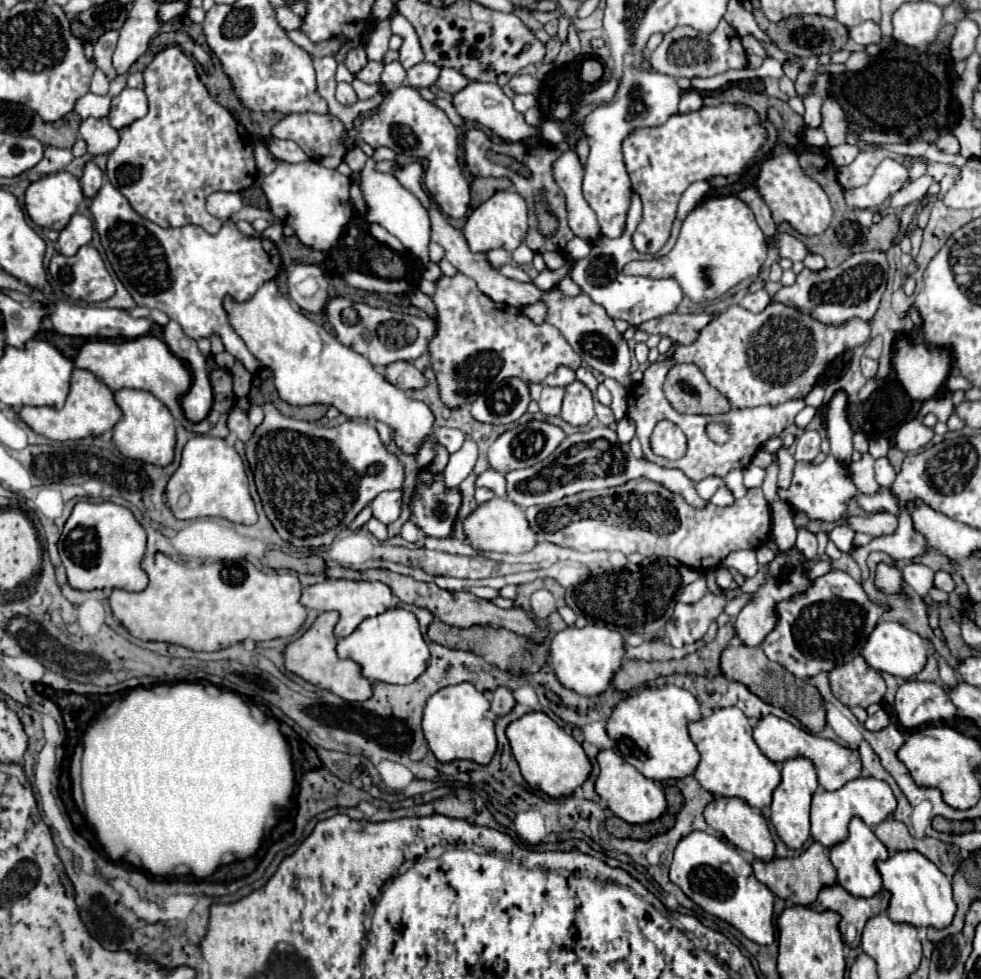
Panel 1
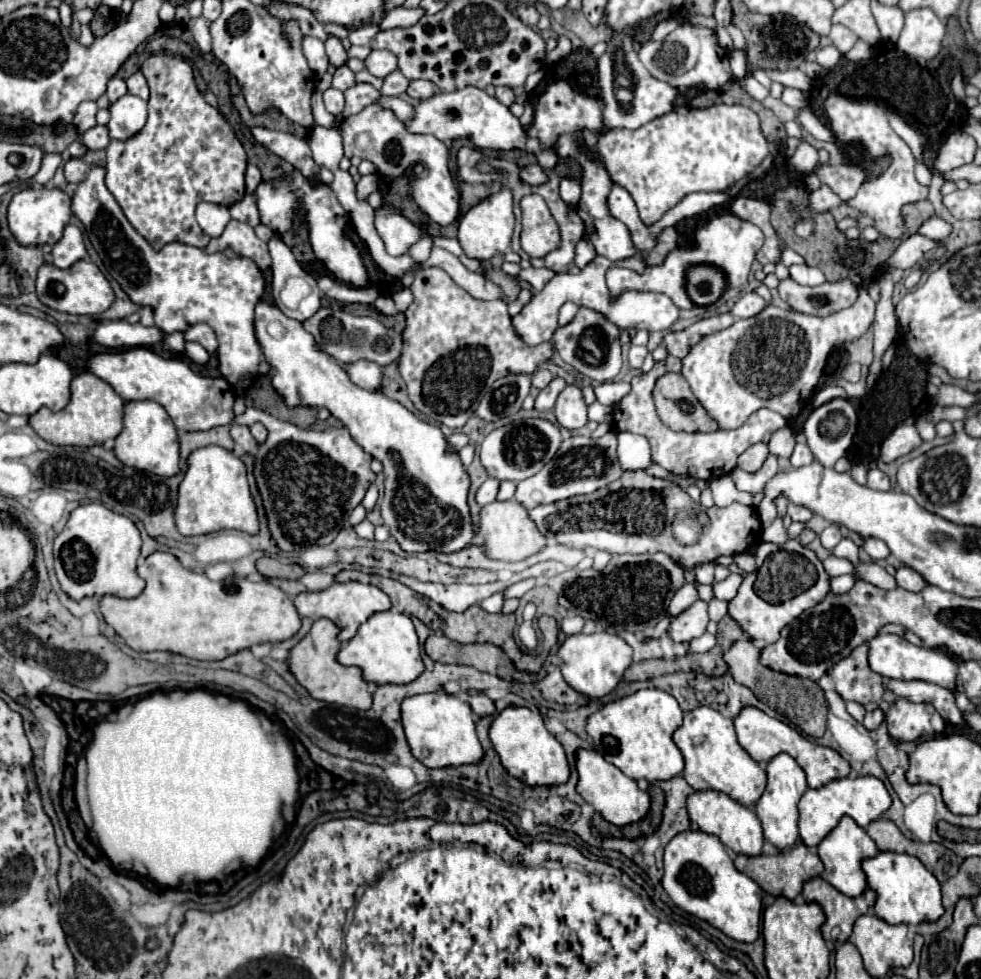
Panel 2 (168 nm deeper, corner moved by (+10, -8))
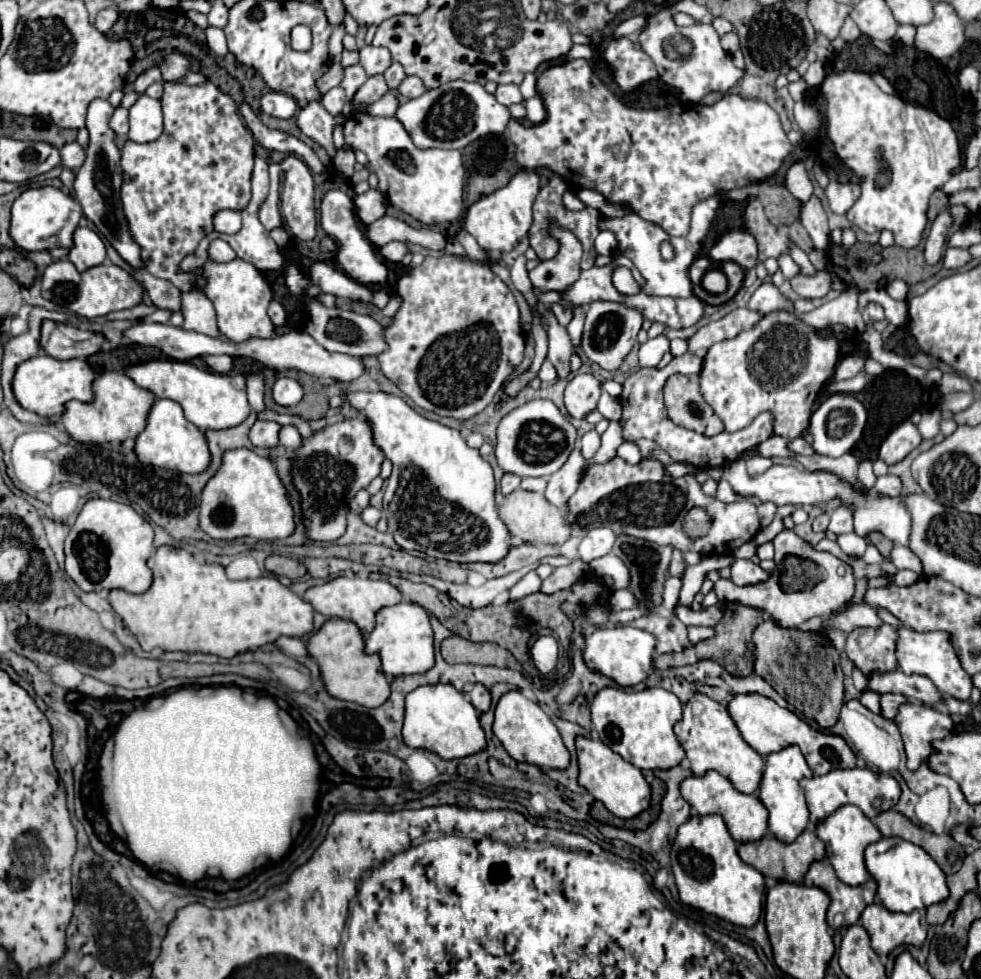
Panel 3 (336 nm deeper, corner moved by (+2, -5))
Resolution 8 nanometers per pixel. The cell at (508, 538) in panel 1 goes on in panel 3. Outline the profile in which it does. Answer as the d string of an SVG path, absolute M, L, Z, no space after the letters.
M521 488L511 492L503 498L499 506L499 518L505 522L513 538L519 538L527 544L563 544L571 534L571 528L565 520L565 512L551 506L539 492L527 492Z

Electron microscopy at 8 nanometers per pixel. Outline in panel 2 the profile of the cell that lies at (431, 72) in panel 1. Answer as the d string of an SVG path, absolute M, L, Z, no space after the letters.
M393 71L393 73L389 73L389 77L383 79L381 95L393 95L393 97L397 97L397 95L405 93L407 85L409 85L409 79L405 79L401 75L401 71Z

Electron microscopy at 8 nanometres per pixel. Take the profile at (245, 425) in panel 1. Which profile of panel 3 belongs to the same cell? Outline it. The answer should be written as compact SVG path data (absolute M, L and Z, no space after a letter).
M257 420L251 430L249 430L249 440L253 446L261 446L261 448L271 448L277 444L277 432L279 432L279 424L275 422L261 422Z

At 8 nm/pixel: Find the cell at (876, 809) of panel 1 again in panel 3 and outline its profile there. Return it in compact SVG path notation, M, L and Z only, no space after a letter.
M851 768L851 770L831 770L829 774L823 776L813 776L809 782L805 782L805 796L807 796L807 806L811 814L811 824L817 826L821 820L837 812L841 806L855 804L863 810L863 814L873 820L877 814L891 810L897 800L899 800L901 788L897 780L889 774L875 772L869 768Z

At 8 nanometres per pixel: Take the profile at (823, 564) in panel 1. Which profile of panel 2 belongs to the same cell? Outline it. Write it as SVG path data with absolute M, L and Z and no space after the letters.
M841 575L841 577L833 577L831 579L831 591L837 593L837 595L847 593L853 585L855 585L855 577L853 575Z

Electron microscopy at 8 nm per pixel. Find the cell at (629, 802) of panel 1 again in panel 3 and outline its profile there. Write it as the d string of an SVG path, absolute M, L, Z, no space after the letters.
M577 738L577 758L579 758L579 784L603 802L605 808L617 818L633 818L649 808L651 786L645 782L639 768L625 762L619 754L613 754L609 746L591 738Z

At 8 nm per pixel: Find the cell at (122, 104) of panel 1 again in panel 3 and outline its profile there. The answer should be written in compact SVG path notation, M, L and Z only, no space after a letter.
M141 94L137 102L129 108L129 140L133 142L153 142L161 136L163 114L161 104L147 94Z

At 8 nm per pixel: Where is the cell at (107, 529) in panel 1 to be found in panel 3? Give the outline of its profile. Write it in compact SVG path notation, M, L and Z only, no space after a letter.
M93 498L83 506L65 540L65 572L83 592L121 588L131 594L143 594L153 582L147 568L151 552L153 528L141 514L121 502Z

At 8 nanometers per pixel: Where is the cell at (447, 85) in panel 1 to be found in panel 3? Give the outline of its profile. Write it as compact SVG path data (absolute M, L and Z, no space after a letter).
M407 76L405 82L399 86L399 94L403 94L405 98L417 98L417 96L421 96L425 90L427 90L425 84L423 84L421 78L417 78L417 76Z

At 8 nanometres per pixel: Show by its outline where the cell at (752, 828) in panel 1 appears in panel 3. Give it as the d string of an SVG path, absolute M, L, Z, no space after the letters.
M711 770L705 776L691 776L685 782L681 782L681 796L701 814L719 814L727 828L729 834L739 842L757 842L767 834L767 814L765 814L765 806L763 802L755 796L755 794L741 794L733 788L733 784L721 776L719 772Z

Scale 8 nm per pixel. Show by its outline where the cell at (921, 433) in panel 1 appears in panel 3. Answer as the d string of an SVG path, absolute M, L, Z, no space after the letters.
M903 422L889 434L879 450L879 458L885 460L887 464L897 464L901 462L911 450L915 450L921 444L921 434L913 422Z

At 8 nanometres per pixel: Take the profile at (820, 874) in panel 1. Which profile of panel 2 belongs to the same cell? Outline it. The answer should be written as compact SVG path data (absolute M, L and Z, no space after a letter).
M799 843L799 845L793 845L789 849L783 849L781 853L773 853L773 855L757 855L757 857L747 857L747 855L737 855L735 857L735 867L749 875L753 881L757 881L757 885L765 891L765 893L771 893L773 897L787 897L787 899L795 899L801 889L803 889L803 883L811 877L817 877L823 873L823 863L819 859L819 855L809 849L807 845Z

